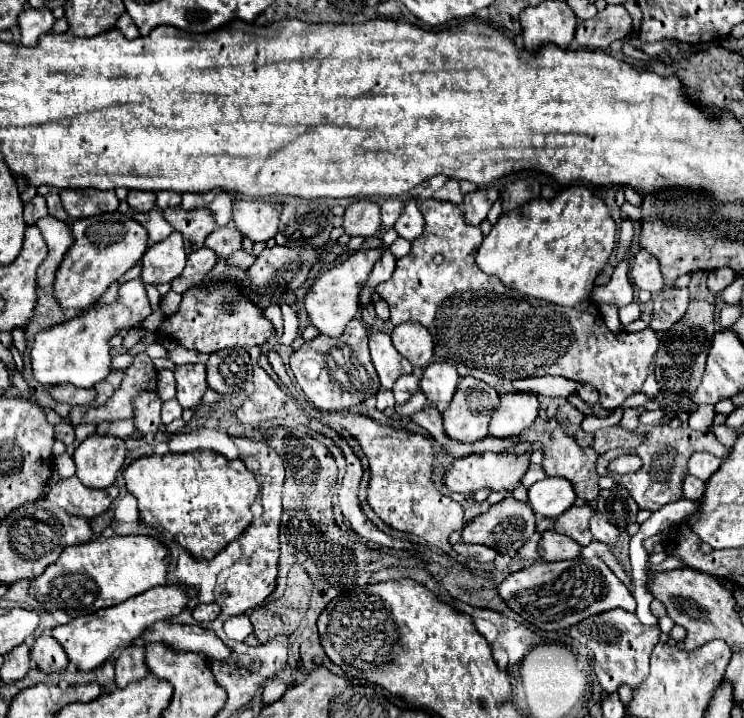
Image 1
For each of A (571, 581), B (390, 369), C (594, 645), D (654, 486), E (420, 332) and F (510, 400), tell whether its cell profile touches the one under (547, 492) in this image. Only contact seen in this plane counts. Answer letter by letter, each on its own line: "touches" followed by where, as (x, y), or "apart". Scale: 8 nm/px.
A: apart
B: apart
C: apart
D: apart
E: apart
F: apart

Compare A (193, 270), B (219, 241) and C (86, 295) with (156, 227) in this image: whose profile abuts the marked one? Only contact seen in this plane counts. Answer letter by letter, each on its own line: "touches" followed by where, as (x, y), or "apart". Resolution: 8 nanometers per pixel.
A: apart
B: apart
C: touches (142, 226)

